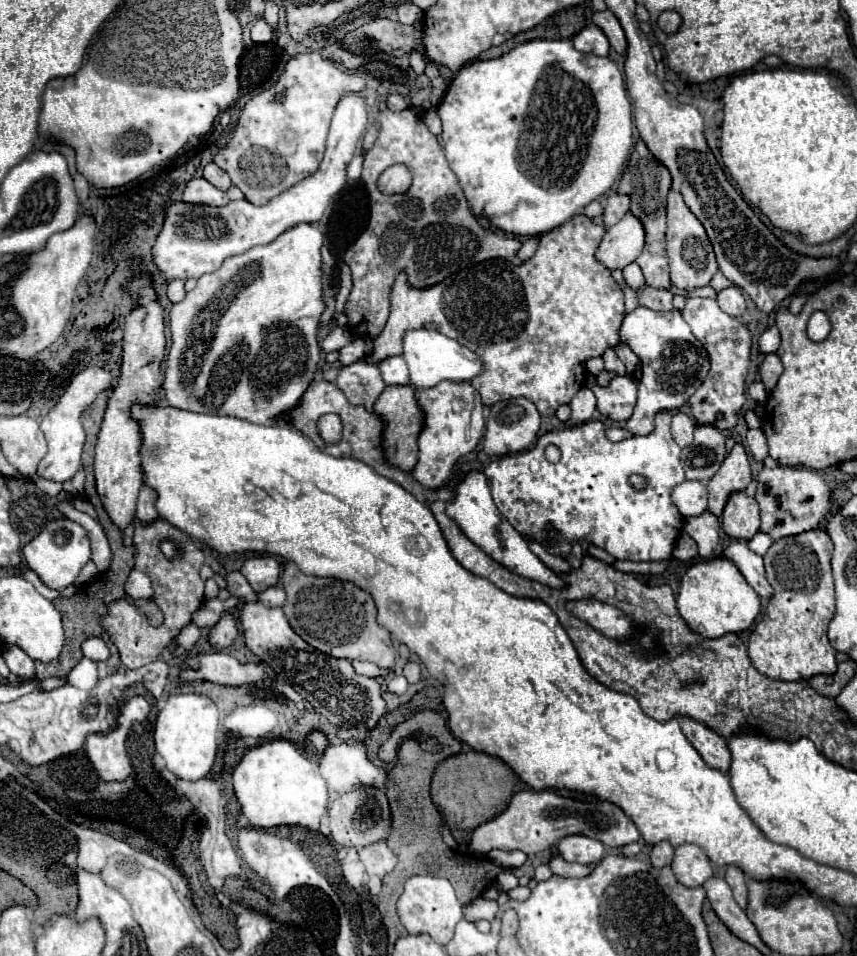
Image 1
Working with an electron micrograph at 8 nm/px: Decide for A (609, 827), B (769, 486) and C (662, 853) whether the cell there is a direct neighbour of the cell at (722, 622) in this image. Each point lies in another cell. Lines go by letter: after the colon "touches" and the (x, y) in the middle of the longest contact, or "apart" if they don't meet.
A: apart
B: apart
C: apart

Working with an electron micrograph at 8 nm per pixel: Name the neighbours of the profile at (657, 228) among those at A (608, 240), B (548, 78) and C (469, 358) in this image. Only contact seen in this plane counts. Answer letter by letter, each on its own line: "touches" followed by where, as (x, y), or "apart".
A: touches (643, 231)
B: touches (623, 166)
C: apart

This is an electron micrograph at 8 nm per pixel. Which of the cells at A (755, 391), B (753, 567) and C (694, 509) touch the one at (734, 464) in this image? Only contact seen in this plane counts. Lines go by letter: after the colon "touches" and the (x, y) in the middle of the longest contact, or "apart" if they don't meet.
A: apart
B: apart
C: touches (707, 496)

